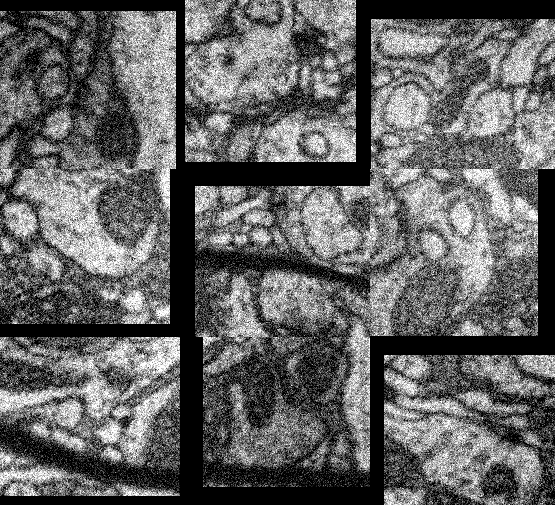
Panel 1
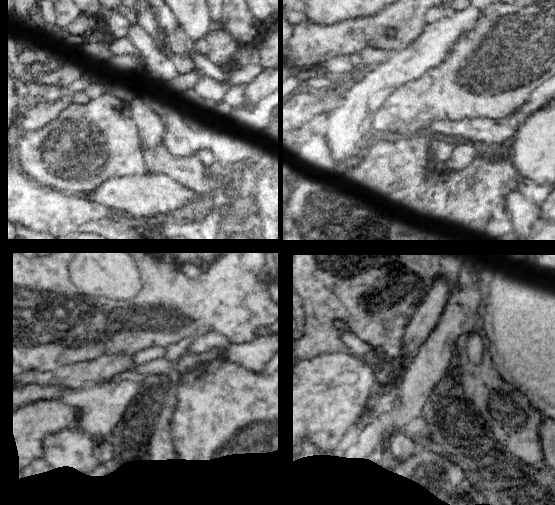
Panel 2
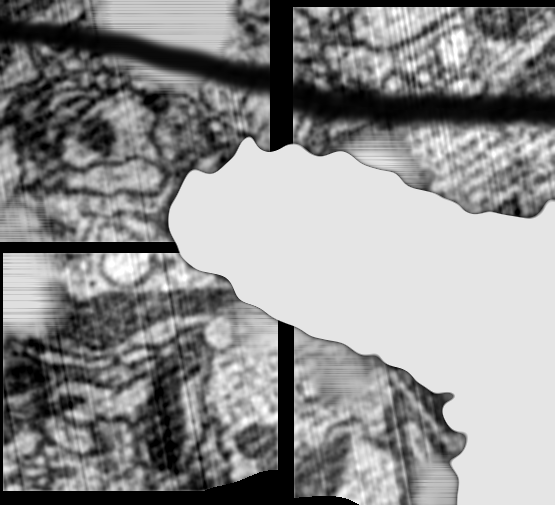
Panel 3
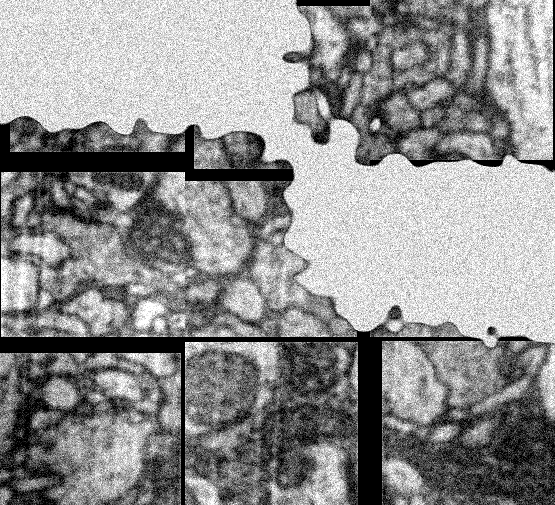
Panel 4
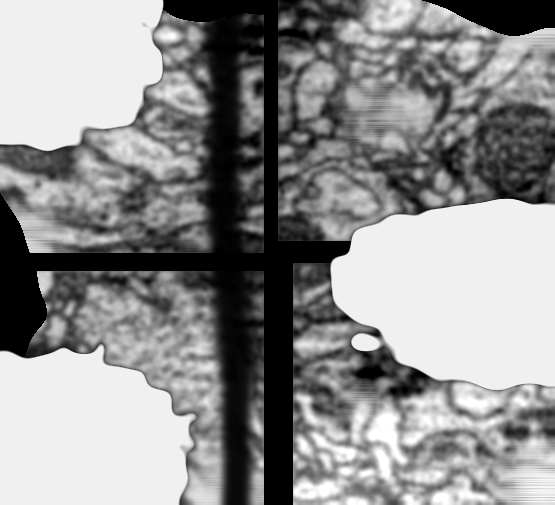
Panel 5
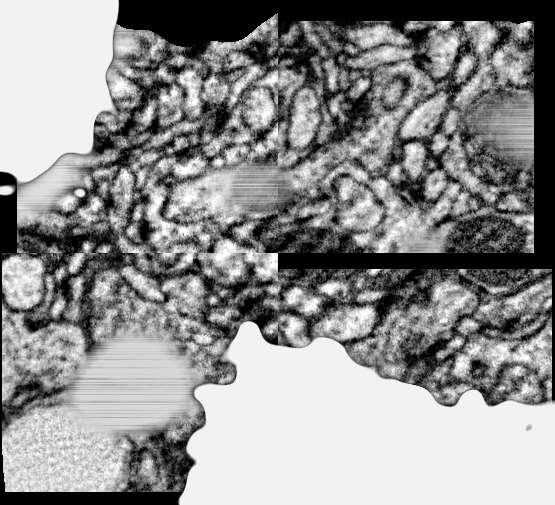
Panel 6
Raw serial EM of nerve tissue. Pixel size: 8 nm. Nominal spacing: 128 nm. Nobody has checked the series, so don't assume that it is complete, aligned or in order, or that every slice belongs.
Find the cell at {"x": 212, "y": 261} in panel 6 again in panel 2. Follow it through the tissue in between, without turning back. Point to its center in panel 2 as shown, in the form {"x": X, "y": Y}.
{"x": 347, "y": 125}

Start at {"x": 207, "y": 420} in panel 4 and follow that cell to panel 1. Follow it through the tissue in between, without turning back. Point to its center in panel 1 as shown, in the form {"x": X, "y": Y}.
{"x": 496, "y": 366}

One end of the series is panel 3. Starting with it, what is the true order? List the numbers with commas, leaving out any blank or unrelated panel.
3, 2, 5, 6, 1, 4

